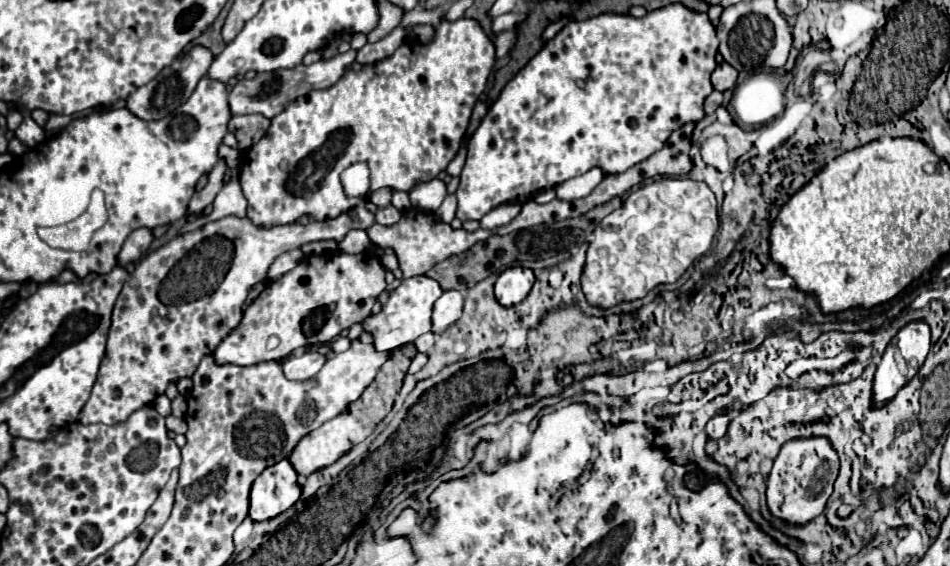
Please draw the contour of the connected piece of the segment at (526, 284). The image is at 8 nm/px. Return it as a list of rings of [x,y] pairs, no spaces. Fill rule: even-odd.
[[[509,267],[499,275],[494,285],[494,295],[501,305],[511,307],[521,303],[529,295],[533,283],[535,283],[535,275],[531,269]]]

